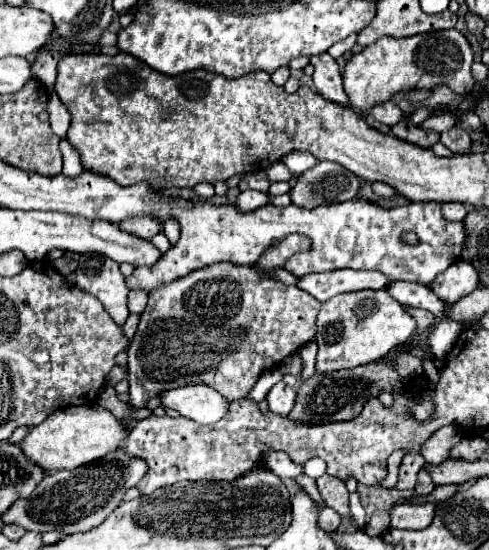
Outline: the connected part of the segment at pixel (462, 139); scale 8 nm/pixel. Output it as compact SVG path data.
M453 126L451 130L441 134L441 142L453 152L453 154L469 154L471 152L471 136L467 130Z

